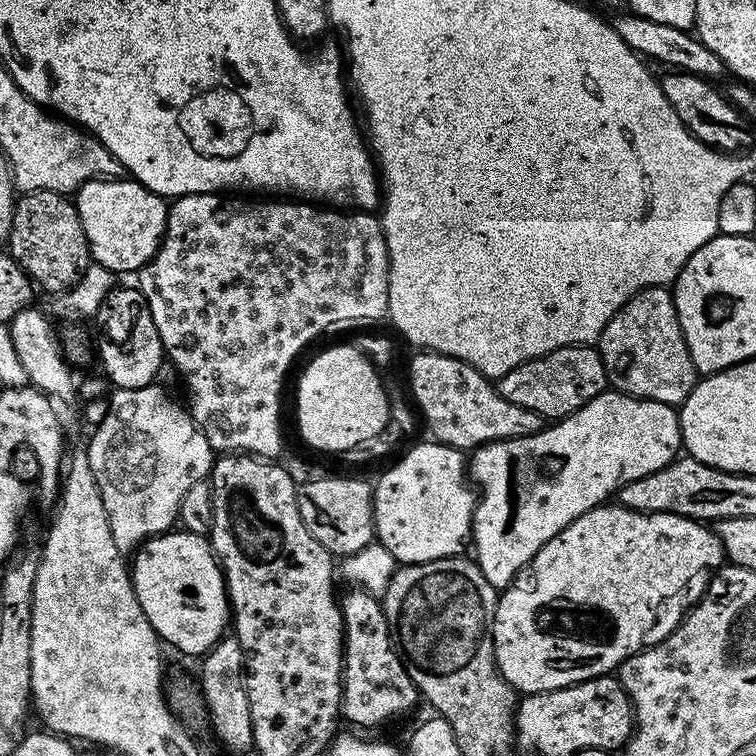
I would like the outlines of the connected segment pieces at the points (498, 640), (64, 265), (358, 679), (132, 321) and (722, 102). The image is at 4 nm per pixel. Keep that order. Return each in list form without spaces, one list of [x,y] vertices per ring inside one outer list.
[[[605,502],[598,508],[591,508],[586,514],[574,518],[570,526],[554,534],[554,538],[550,538],[550,542],[546,542],[546,546],[542,546],[542,550],[538,550],[532,561],[512,579],[512,583],[499,593],[492,623],[492,641],[494,658],[502,678],[509,686],[516,689],[517,693],[527,694],[558,690],[571,684],[586,682],[595,676],[615,673],[620,665],[626,662],[626,658],[643,652],[646,648],[653,648],[683,622],[688,612],[704,595],[706,577],[715,573],[725,560],[722,542],[707,523],[692,520],[688,516],[679,516],[677,512],[635,512],[632,508],[623,507],[616,502]]]
[[[25,192],[13,203],[6,251],[32,281],[54,294],[70,289],[90,265],[82,218],[78,218],[75,203],[58,192]]]
[[[353,590],[348,597],[343,597],[344,613],[344,702],[342,716],[345,721],[357,724],[360,728],[376,728],[403,712],[408,712],[418,701],[418,693],[410,674],[406,674],[404,663],[396,653],[396,645],[392,643],[392,635],[388,629],[388,619],[381,601],[369,592]]]
[[[139,287],[110,289],[96,312],[94,323],[100,327],[100,364],[109,385],[117,389],[138,388],[157,379],[160,363],[165,363],[166,357],[162,338],[158,338],[158,326],[154,326],[150,306]]]
[[[668,70],[665,72],[665,76],[659,77],[662,94],[666,94],[666,102],[674,106],[674,114],[682,118],[686,130],[690,130],[694,138],[698,138],[706,146],[729,154],[740,154],[751,149],[748,147],[752,144],[753,125],[728,100],[720,88],[719,90],[715,88],[715,83],[687,71]]]

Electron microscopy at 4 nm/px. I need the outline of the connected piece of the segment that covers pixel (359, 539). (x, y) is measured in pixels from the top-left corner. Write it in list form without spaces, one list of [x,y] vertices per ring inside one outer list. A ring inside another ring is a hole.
[[[324,474],[318,481],[308,481],[296,490],[298,514],[306,522],[306,530],[322,542],[322,546],[333,557],[343,558],[374,540],[372,527],[372,490],[373,485],[352,476],[330,476]]]

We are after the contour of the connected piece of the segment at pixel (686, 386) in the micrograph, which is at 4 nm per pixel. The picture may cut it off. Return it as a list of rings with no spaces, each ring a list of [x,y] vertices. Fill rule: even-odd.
[[[667,287],[644,288],[638,294],[631,296],[602,330],[598,351],[606,366],[609,385],[615,391],[650,400],[654,404],[679,406],[698,383],[696,363],[690,358],[690,350],[686,346],[686,338],[678,322],[676,299],[672,297]]]

